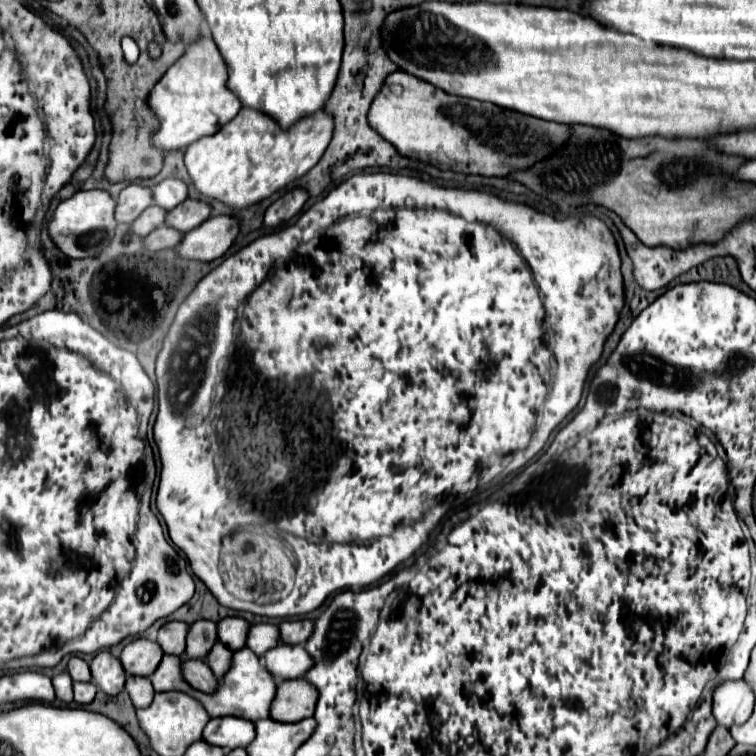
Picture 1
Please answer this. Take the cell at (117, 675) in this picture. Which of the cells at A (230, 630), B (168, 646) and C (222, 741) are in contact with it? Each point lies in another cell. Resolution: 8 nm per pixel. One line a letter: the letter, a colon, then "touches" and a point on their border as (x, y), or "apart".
A: apart
B: apart
C: apart

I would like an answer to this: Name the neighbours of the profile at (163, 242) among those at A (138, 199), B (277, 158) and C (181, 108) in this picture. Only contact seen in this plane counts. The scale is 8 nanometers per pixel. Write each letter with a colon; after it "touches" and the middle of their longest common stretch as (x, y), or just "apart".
A: apart
B: apart
C: apart

